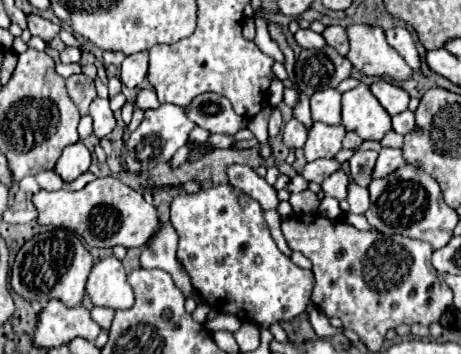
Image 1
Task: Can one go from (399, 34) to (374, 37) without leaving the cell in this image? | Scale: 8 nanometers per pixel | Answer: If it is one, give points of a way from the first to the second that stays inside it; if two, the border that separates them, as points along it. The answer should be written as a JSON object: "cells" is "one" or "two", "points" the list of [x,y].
{"cells":"two","points":[[385,31],[388,44],[404,58],[413,71]]}

